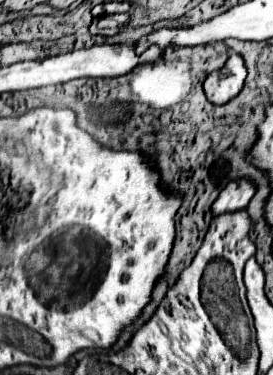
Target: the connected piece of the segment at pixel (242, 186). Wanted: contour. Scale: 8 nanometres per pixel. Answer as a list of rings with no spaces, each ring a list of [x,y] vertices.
[[[236,179],[230,181],[220,197],[214,201],[212,205],[212,213],[226,213],[226,211],[238,211],[238,209],[246,209],[246,205],[250,203],[250,199],[256,193],[256,185],[250,179]]]

